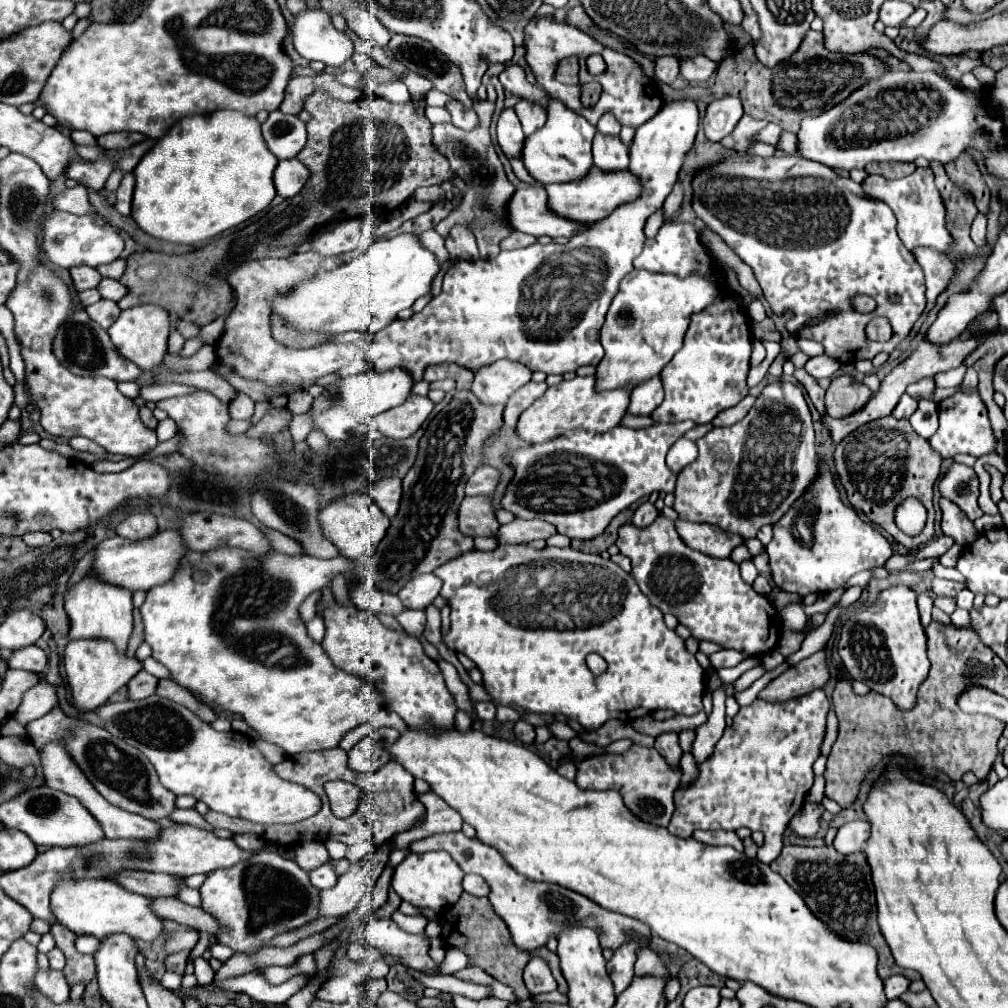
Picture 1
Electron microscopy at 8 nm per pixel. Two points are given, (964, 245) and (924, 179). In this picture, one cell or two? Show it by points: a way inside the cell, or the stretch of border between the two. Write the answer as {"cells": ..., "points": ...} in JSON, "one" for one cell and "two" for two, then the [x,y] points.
{"cells":"two","points":[[930,167],[935,176],[935,185],[945,202],[947,229],[955,238],[953,249],[960,253],[964,260]]}

